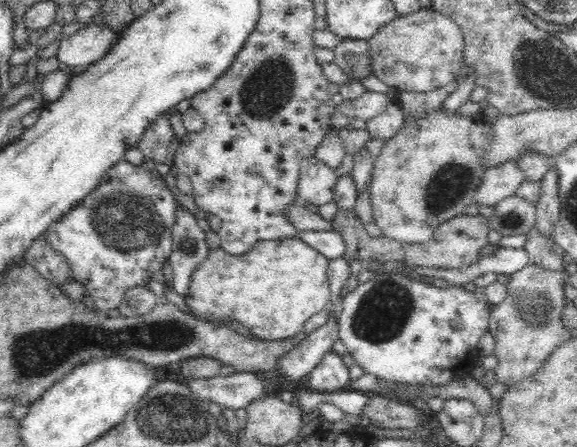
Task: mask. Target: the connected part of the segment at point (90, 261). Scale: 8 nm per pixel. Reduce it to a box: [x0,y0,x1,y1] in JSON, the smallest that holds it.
[46,158,177,312]

